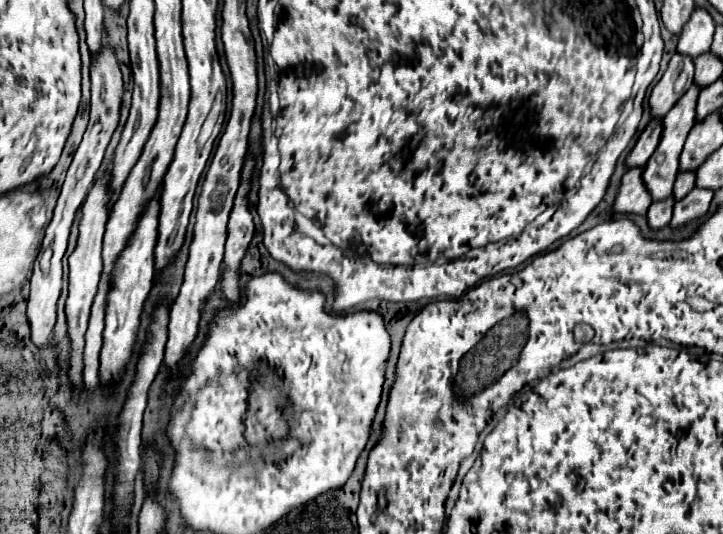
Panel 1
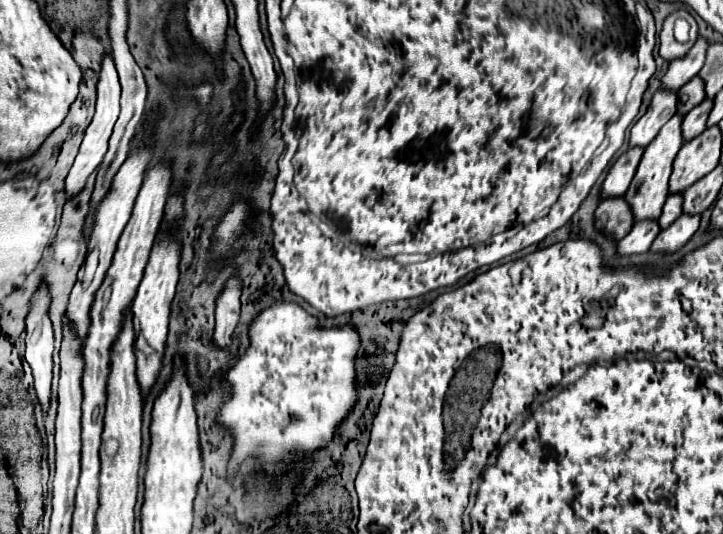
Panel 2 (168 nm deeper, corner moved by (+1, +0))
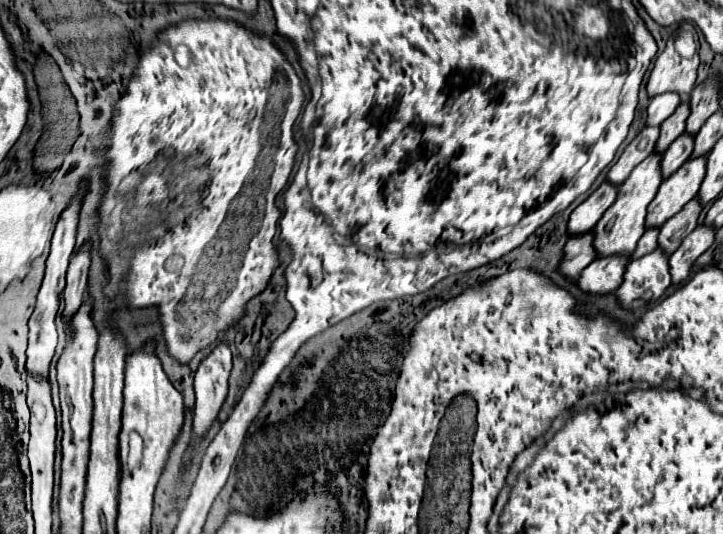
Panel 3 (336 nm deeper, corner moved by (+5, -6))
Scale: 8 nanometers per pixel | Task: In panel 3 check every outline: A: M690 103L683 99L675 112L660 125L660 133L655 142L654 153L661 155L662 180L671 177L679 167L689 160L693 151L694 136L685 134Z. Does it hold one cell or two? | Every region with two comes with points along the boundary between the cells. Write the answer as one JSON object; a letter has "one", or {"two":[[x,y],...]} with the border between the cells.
{"A":{"two":[[683,133],[666,149],[662,156]]}}

